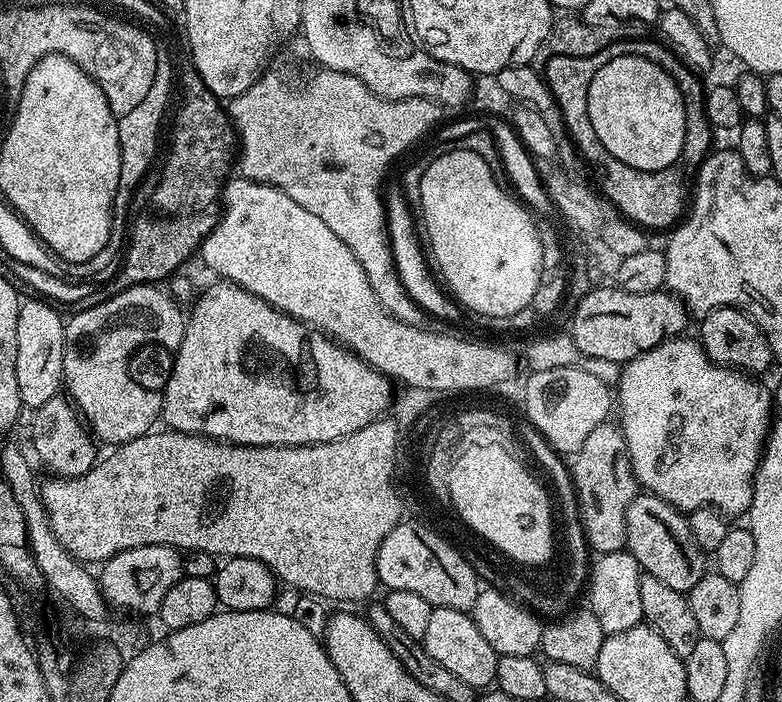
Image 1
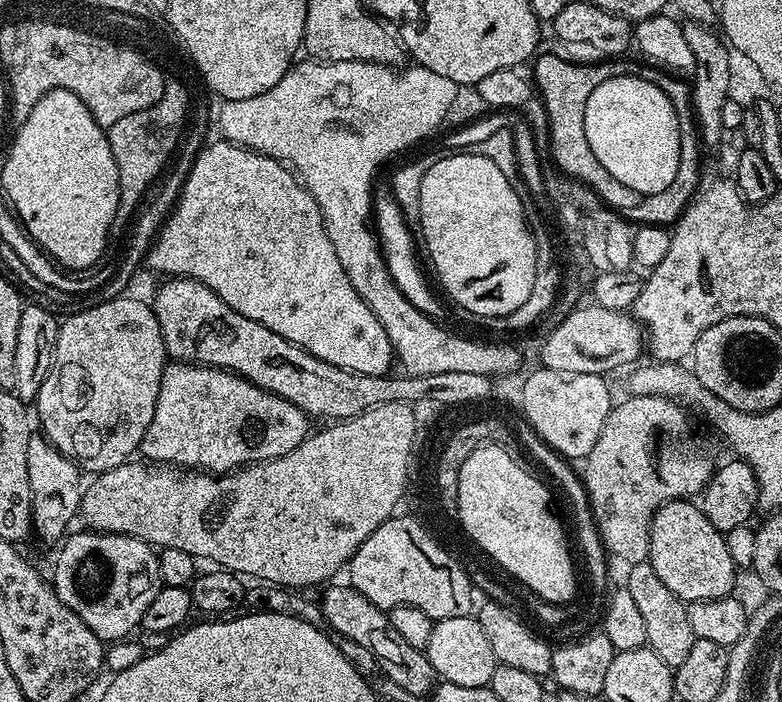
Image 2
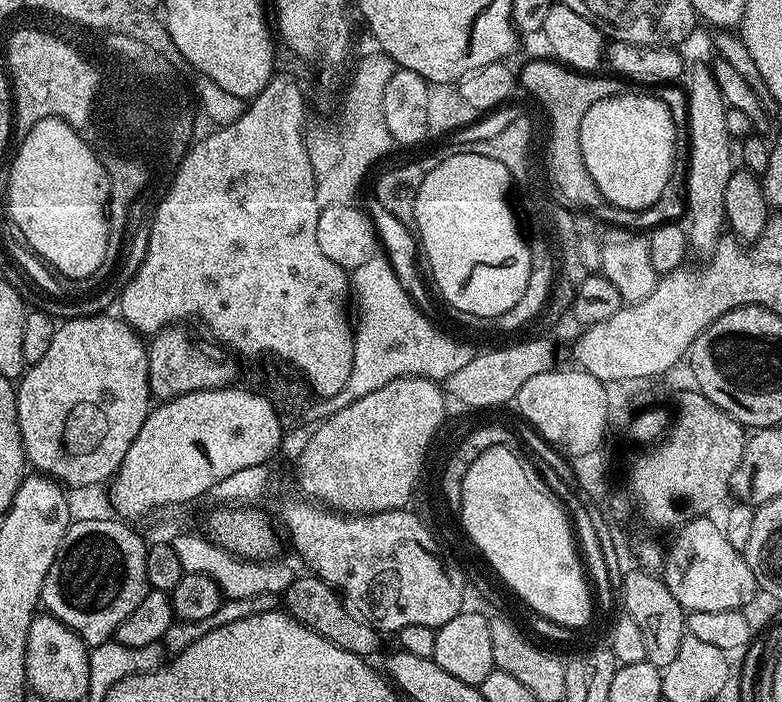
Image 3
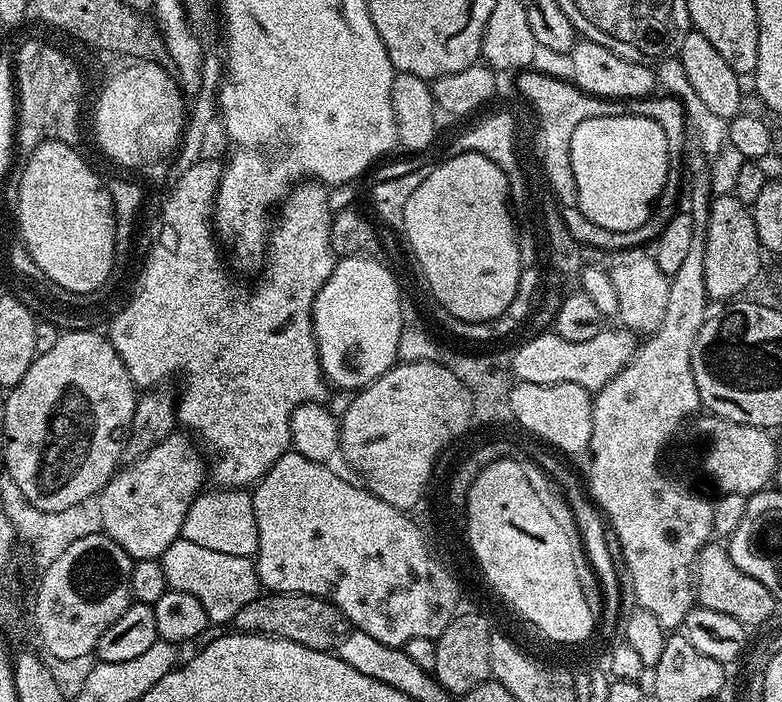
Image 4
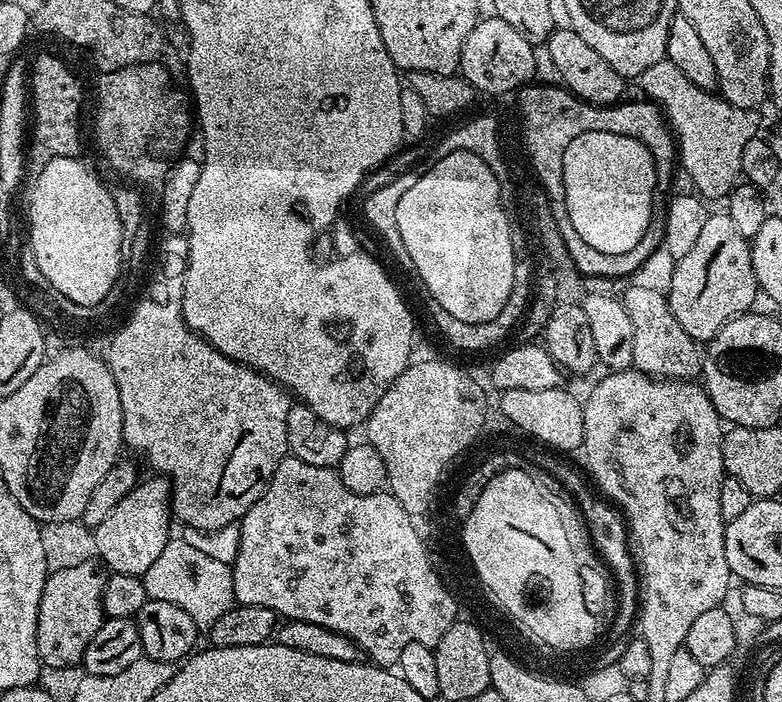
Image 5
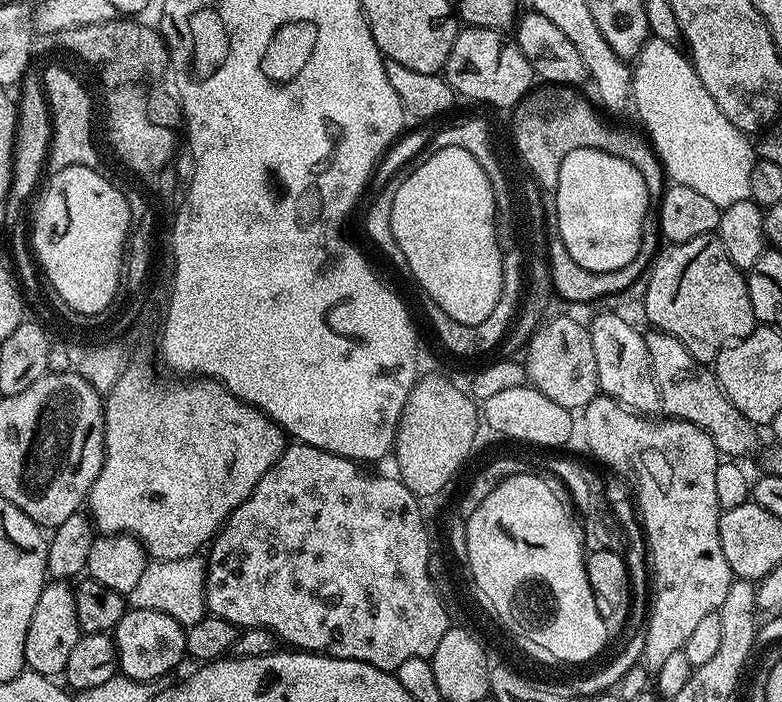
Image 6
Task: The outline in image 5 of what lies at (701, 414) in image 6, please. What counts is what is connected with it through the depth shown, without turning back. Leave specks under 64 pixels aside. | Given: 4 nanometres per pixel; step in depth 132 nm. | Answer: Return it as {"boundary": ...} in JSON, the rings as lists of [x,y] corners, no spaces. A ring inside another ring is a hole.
{"boundary":[[[632,284],[628,289],[622,293],[622,299],[626,306],[626,314],[630,314],[630,326],[634,326],[634,358],[632,359],[632,368],[637,372],[645,372],[648,376],[654,376],[661,380],[691,380],[699,377],[702,372],[702,352],[699,348],[697,341],[690,338],[690,334],[686,334],[686,330],[682,330],[682,326],[678,326],[678,318],[674,318],[674,314],[668,305],[668,297],[663,291],[660,292],[656,288],[651,288],[648,284]]]}

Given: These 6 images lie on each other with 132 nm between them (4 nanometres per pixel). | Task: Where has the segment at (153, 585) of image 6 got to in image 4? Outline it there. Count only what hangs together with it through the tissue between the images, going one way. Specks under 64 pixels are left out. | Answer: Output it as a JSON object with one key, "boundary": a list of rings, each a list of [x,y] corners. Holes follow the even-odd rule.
{"boundary":[[[181,538],[170,542],[170,546],[166,546],[158,559],[169,589],[194,594],[194,598],[198,598],[198,602],[202,602],[206,609],[209,625],[231,625],[238,610],[242,610],[246,602],[254,602],[254,598],[262,594],[256,561],[251,556],[222,554],[221,551],[210,550],[209,547],[198,546],[195,542]]]}

